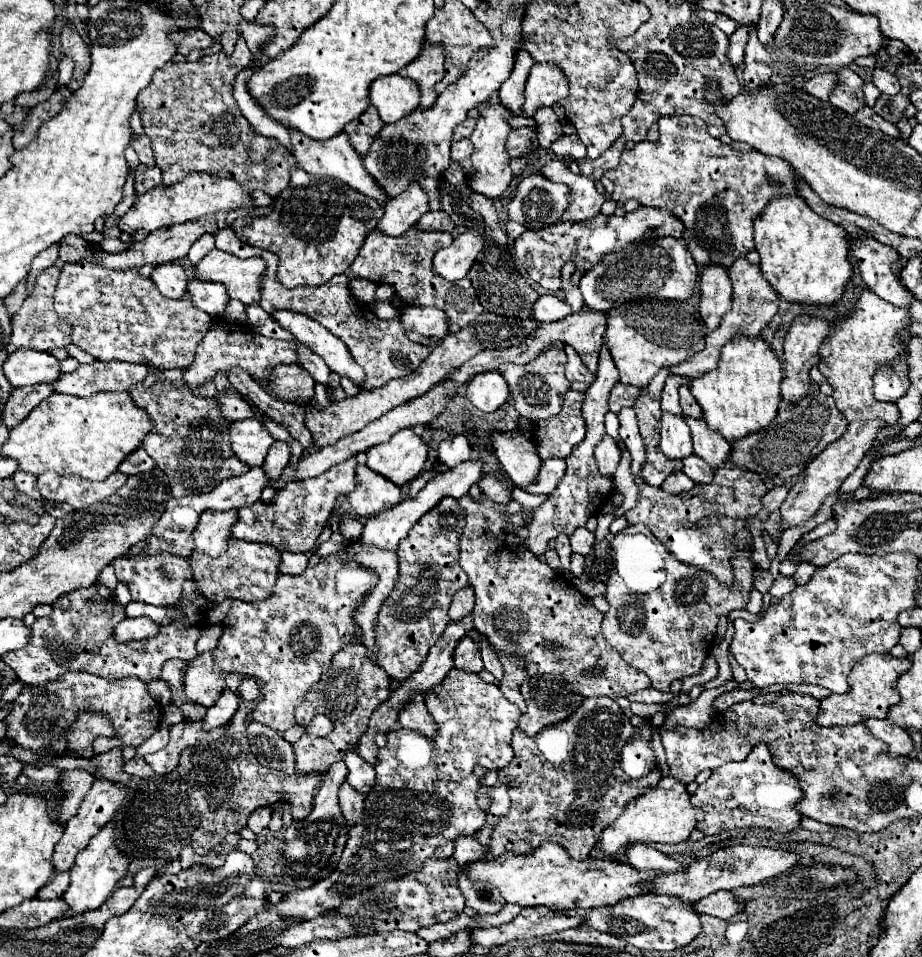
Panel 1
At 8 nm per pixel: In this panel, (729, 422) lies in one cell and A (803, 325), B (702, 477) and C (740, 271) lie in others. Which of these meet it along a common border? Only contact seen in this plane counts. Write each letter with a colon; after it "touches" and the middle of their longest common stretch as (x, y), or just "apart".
A: touches (781, 380)
B: apart
C: touches (720, 351)

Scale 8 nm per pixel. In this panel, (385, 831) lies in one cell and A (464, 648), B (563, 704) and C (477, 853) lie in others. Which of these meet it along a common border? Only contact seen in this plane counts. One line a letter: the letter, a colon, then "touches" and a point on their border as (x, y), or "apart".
A: touches (464, 670)
B: touches (518, 719)
C: touches (457, 840)

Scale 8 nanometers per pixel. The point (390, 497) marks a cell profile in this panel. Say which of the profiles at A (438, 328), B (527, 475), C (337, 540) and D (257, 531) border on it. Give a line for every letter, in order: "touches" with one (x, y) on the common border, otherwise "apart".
A: apart
B: apart
C: apart
D: touches (355, 480)

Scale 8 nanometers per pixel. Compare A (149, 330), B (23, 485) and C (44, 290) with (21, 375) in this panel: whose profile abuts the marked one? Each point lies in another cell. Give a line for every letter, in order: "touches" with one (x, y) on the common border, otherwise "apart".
A: apart
B: apart
C: touches (30, 347)

